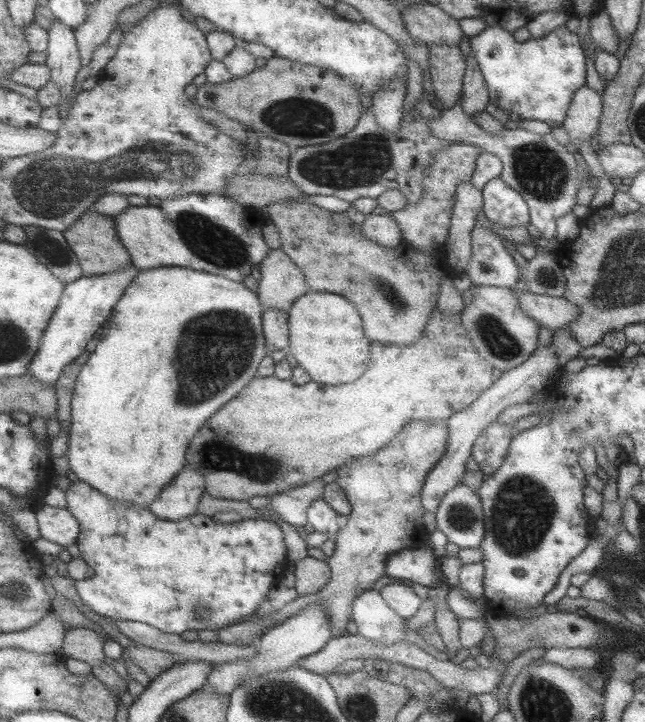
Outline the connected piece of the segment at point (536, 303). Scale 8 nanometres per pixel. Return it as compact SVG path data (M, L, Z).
M529 291L520 295L520 304L527 316L531 316L531 319L541 327L554 331L573 323L579 317L575 304L569 304L562 297L540 295Z

